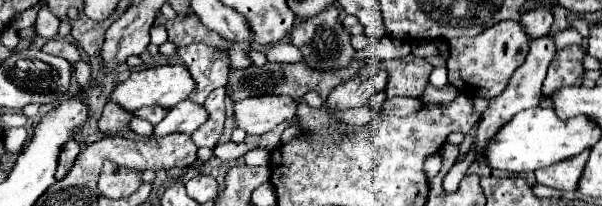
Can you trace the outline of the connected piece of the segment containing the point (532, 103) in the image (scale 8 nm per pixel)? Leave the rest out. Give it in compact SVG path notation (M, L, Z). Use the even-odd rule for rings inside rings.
M542 36L542 38L536 38L530 42L530 52L524 60L524 64L512 74L506 90L492 98L488 102L488 108L480 114L480 122L478 122L478 130L476 130L476 138L478 138L478 150L484 148L484 144L492 138L492 134L496 130L500 130L500 124L508 122L514 114L522 112L522 110L528 110L528 108L536 108L538 102L540 102L540 88L542 88L542 82L544 82L544 76L546 76L546 70L552 62L552 58L556 56L556 44L554 44L554 38L552 36Z

